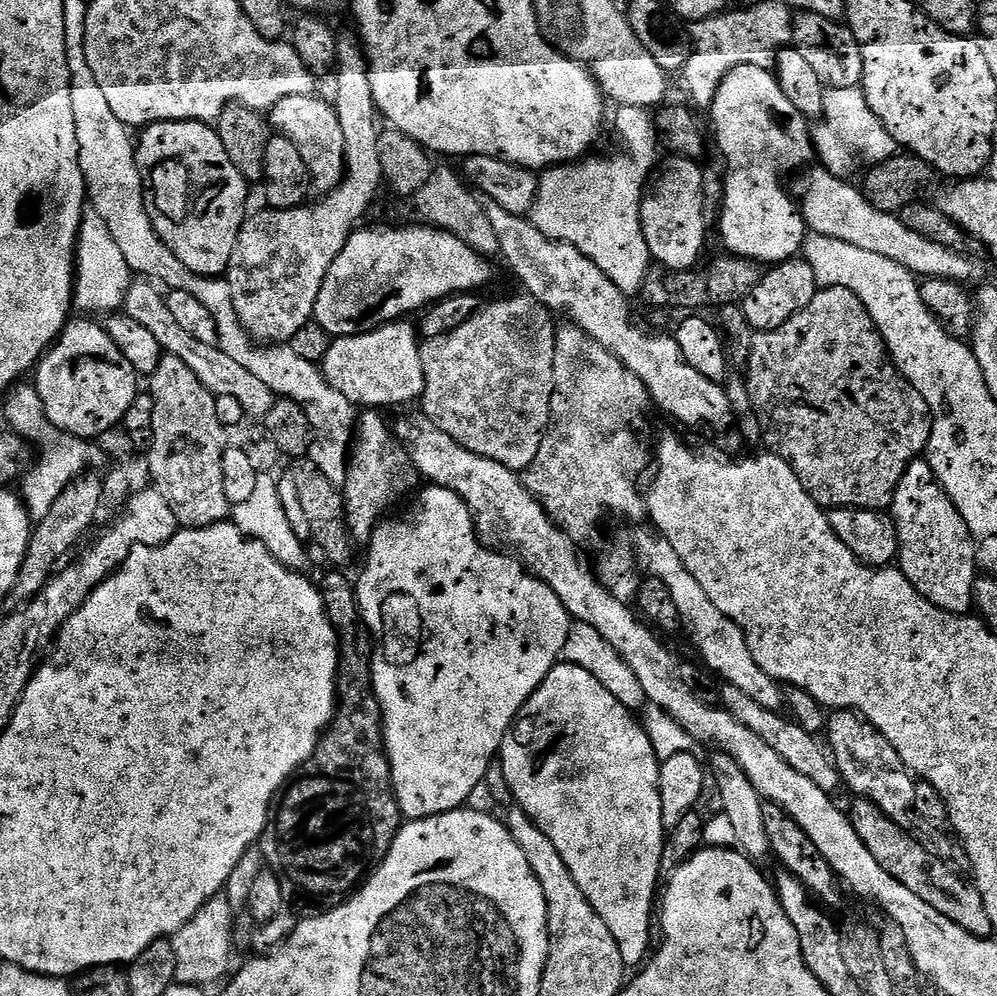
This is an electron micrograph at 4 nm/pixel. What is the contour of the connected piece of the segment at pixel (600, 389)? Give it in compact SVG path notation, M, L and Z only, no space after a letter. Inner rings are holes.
M568 322L557 327L556 349L554 350L554 382L556 383L556 393L552 395L552 419L548 425L548 431L544 434L544 441L538 450L538 458L530 467L524 469L522 479L527 486L528 492L539 502L547 514L556 525L566 533L574 542L588 540L596 532L596 527L600 524L600 519L609 512L612 516L621 516L624 520L640 520L646 516L646 496L640 492L640 475L648 468L648 444L644 441L643 432L648 428L648 408L653 407L652 396L648 392L647 386L642 383L639 377L618 359L613 352L606 350L598 342L594 342L586 335L581 328Z

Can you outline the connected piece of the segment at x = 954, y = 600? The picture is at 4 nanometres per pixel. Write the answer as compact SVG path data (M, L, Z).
M921 458L914 461L906 470L906 474L902 476L902 482L898 482L892 499L890 515L896 524L896 533L900 543L898 567L904 577L912 583L917 594L944 612L952 612L955 616L969 615L976 602L977 546L972 540L972 534L962 518L962 514L958 514L954 502L950 502L946 490L936 481L934 470L928 464L927 459Z

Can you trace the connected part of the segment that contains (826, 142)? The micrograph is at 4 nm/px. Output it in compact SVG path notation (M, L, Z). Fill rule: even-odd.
M860 88L827 89L824 94L824 114L817 124L820 125L811 129L815 155L818 160L820 156L819 163L823 167L838 177L851 177L851 172L856 168L856 160L869 160L867 163L875 166L897 155L896 140L890 130L882 126L874 110L870 110L870 102L866 102Z

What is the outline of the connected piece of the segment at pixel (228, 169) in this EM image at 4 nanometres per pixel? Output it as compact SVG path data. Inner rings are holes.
M168 121L166 123L156 123L147 125L141 132L143 132L140 140L137 139L135 145L135 160L139 168L140 176L143 178L145 208L148 211L148 216L151 218L152 228L155 230L157 236L168 249L174 254L176 258L191 273L199 276L208 276L211 278L218 278L225 275L228 271L232 256L236 252L238 246L238 238L240 237L240 229L244 227L244 221L247 220L248 210L248 188L250 188L249 181L245 179L242 174L238 173L238 168L234 166L234 162L230 159L230 154L226 153L226 148L222 144L219 131L214 129L209 124L198 123L196 121Z

